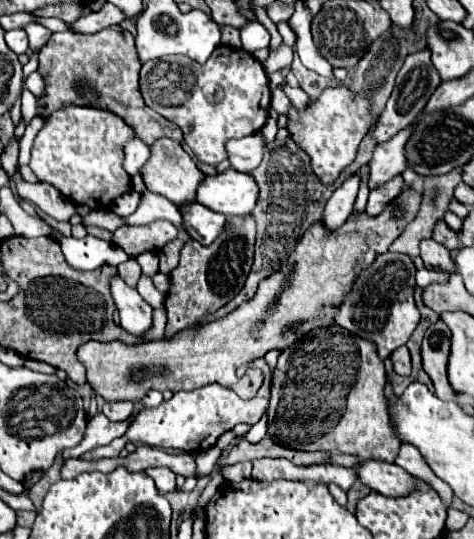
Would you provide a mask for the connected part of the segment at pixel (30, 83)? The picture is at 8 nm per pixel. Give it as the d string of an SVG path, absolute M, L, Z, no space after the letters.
M35 70L33 74L29 74L29 76L25 78L25 88L27 88L29 92L33 92L35 98L41 98L43 92L45 92L45 78L43 78L43 74L41 74L39 70Z

